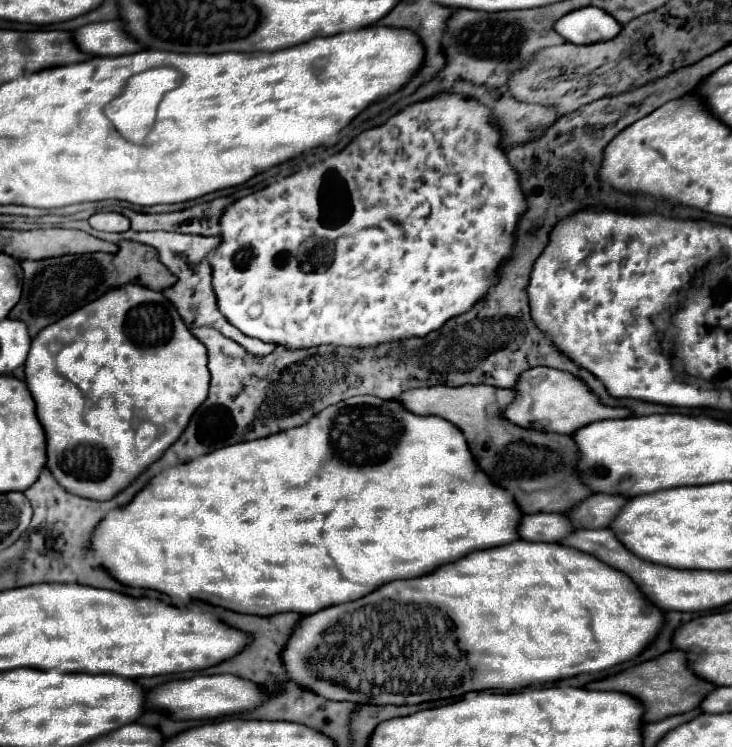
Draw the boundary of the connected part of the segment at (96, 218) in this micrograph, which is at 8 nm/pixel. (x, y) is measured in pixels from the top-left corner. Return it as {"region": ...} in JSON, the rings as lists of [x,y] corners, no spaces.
{"region":[[[97,213],[89,219],[89,225],[97,231],[109,231],[109,233],[119,233],[129,229],[129,219],[121,213]]]}

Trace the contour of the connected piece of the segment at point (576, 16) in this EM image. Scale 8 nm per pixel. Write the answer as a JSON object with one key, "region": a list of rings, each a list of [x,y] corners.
{"region":[[[583,7],[571,11],[555,23],[555,31],[575,45],[593,45],[615,39],[623,25],[599,7]]]}

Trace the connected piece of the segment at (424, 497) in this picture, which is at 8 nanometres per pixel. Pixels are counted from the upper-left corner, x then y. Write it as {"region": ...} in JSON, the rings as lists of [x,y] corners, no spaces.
{"region":[[[357,395],[325,407],[301,427],[279,431],[255,441],[227,445],[199,459],[193,459],[191,463],[185,463],[183,467],[163,471],[163,475],[157,475],[143,491],[135,495],[127,507],[103,519],[95,531],[93,555],[97,557],[97,563],[103,563],[103,567],[107,567],[107,571],[111,571],[111,575],[123,585],[151,587],[183,601],[201,599],[239,613],[273,615],[281,611],[295,611],[301,615],[311,615],[331,605],[357,601],[391,581],[429,575],[437,567],[459,561],[473,551],[517,541],[519,517],[523,517],[523,513],[519,511],[513,495],[491,483],[491,479],[475,463],[477,461],[467,447],[463,431],[447,423],[447,419],[439,419],[435,415],[415,415],[407,411],[397,399],[385,401],[375,395]]]}

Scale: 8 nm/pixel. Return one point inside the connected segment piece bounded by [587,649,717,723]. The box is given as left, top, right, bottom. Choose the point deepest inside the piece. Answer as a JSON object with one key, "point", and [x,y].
{"point":[666,686]}

